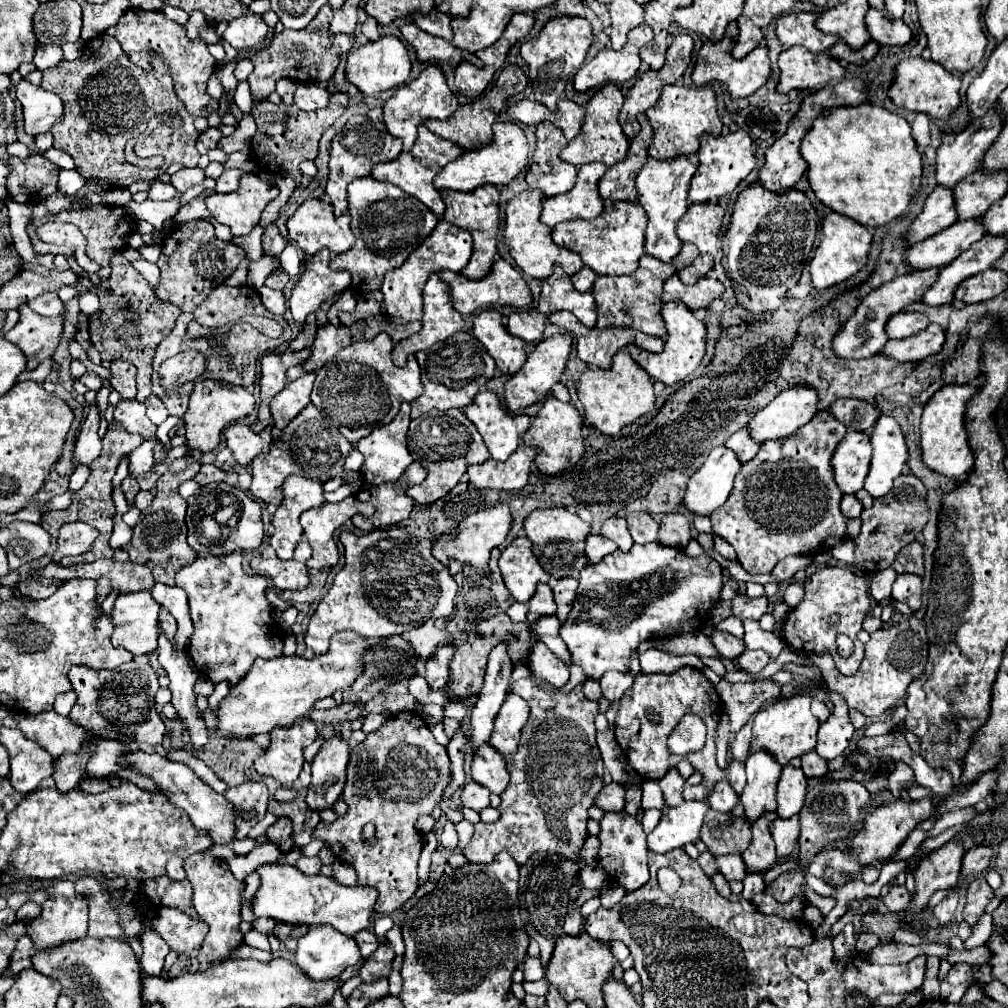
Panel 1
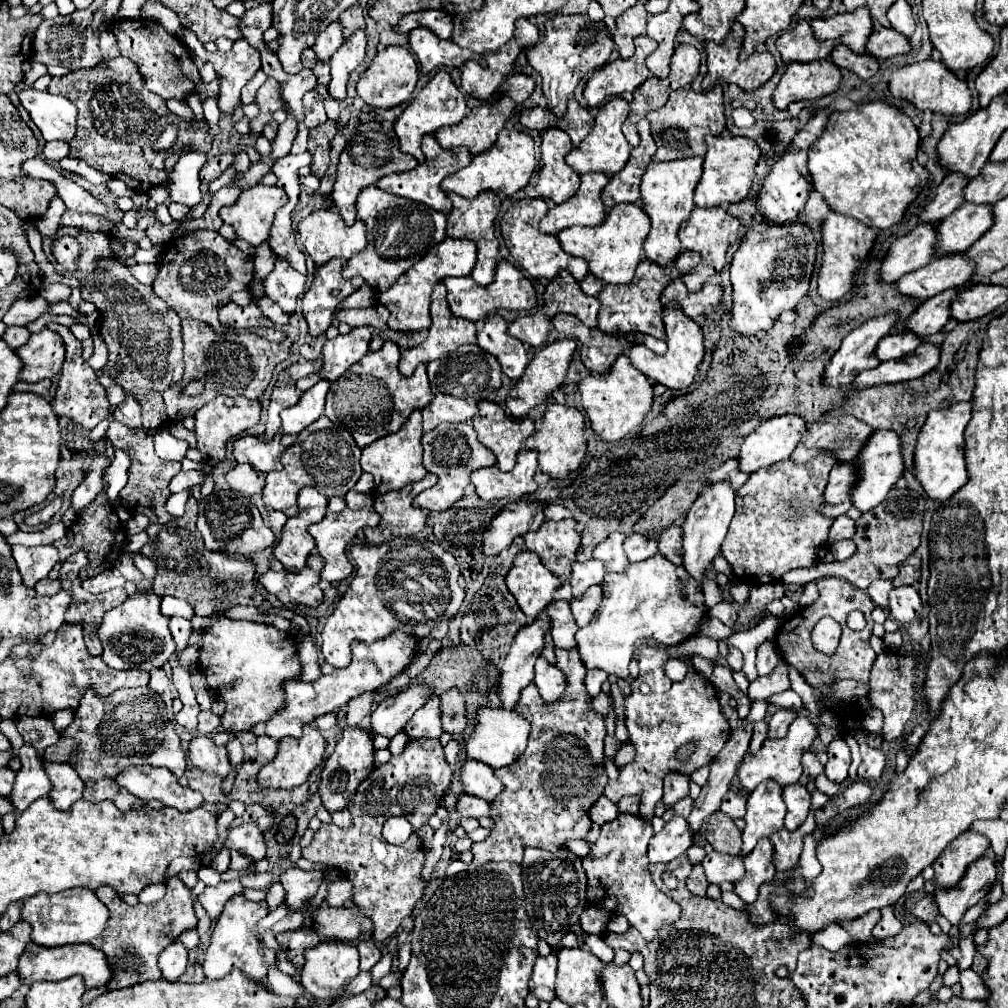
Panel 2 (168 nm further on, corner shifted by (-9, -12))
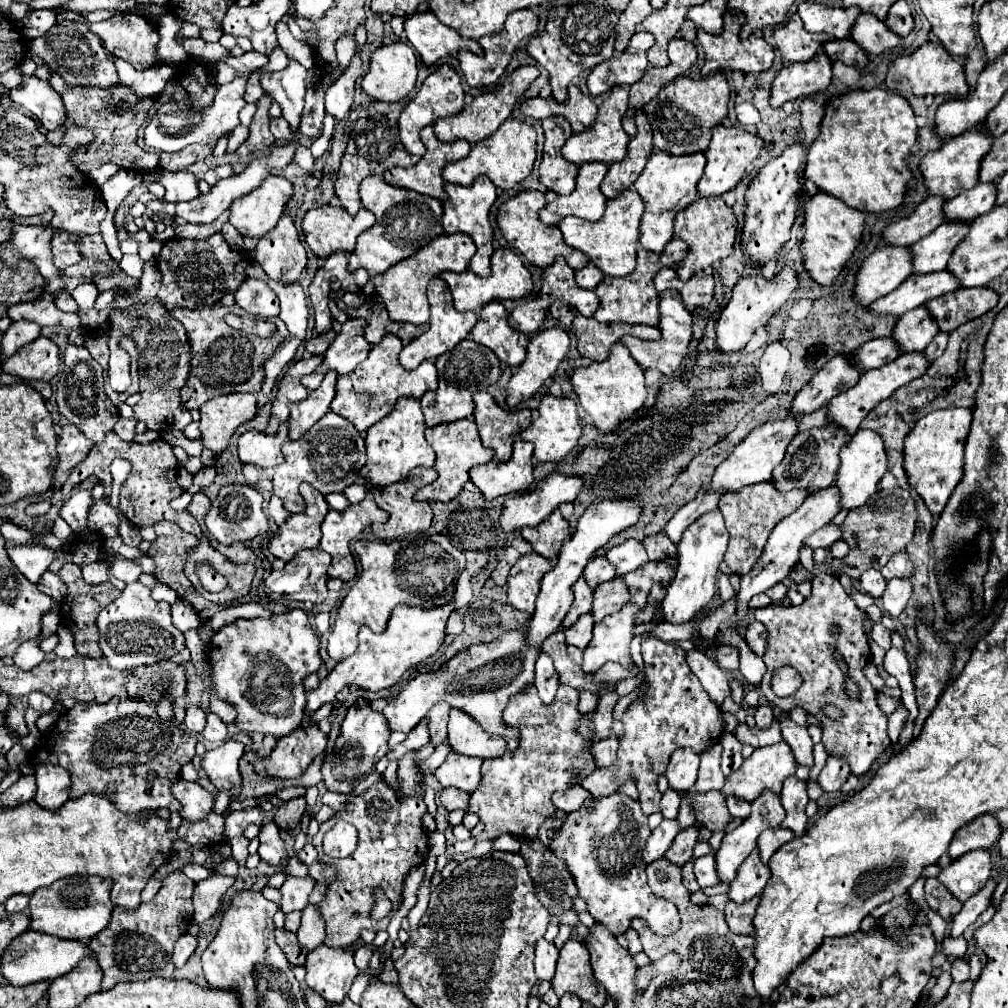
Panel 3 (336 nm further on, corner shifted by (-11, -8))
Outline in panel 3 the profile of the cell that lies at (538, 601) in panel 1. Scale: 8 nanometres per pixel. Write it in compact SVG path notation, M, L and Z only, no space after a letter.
M591 614L579 616L579 620L573 626L569 626L569 628L563 630L565 636L567 636L567 644L573 644L573 646L577 646L577 648L583 650L591 642L591 628L593 628Z

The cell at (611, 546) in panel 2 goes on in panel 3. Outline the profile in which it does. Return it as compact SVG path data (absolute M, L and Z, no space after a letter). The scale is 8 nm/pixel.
M597 554L587 566L585 566L585 572L583 576L587 578L587 584L591 588L595 588L599 582L605 582L605 580L611 580L615 578L615 566L611 566L611 562L607 560L605 554Z

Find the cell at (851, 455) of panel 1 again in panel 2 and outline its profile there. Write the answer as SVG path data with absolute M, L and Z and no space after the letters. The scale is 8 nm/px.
M835 464L829 474L829 484L823 494L821 512L827 518L839 518L851 508L851 488L855 482L853 464Z

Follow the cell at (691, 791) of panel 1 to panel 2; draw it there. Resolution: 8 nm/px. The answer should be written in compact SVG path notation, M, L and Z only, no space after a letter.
M683 798L681 802L677 802L677 806L671 806L671 812L677 814L677 816L683 816L683 818L689 818L691 808L693 808L693 800L691 798Z

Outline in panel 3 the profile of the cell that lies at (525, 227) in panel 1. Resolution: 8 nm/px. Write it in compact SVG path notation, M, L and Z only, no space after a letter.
M523 190L517 196L513 196L511 200L507 200L499 208L499 214L497 214L497 224L499 224L505 240L509 242L509 246L515 252L519 252L521 256L525 256L533 266L537 266L541 270L553 266L553 262L555 262L557 256L563 256L573 270L585 268L589 264L589 258L583 252L567 246L563 242L563 234L561 234L561 230L557 226L545 226L543 222L539 222L539 210L545 204L547 204L545 194L539 192L539 190Z

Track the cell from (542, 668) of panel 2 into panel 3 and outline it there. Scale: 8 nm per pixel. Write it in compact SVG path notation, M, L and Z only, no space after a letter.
M541 652L535 662L535 686L539 690L539 698L545 704L551 704L559 686L559 674L553 666L553 660L545 652Z

